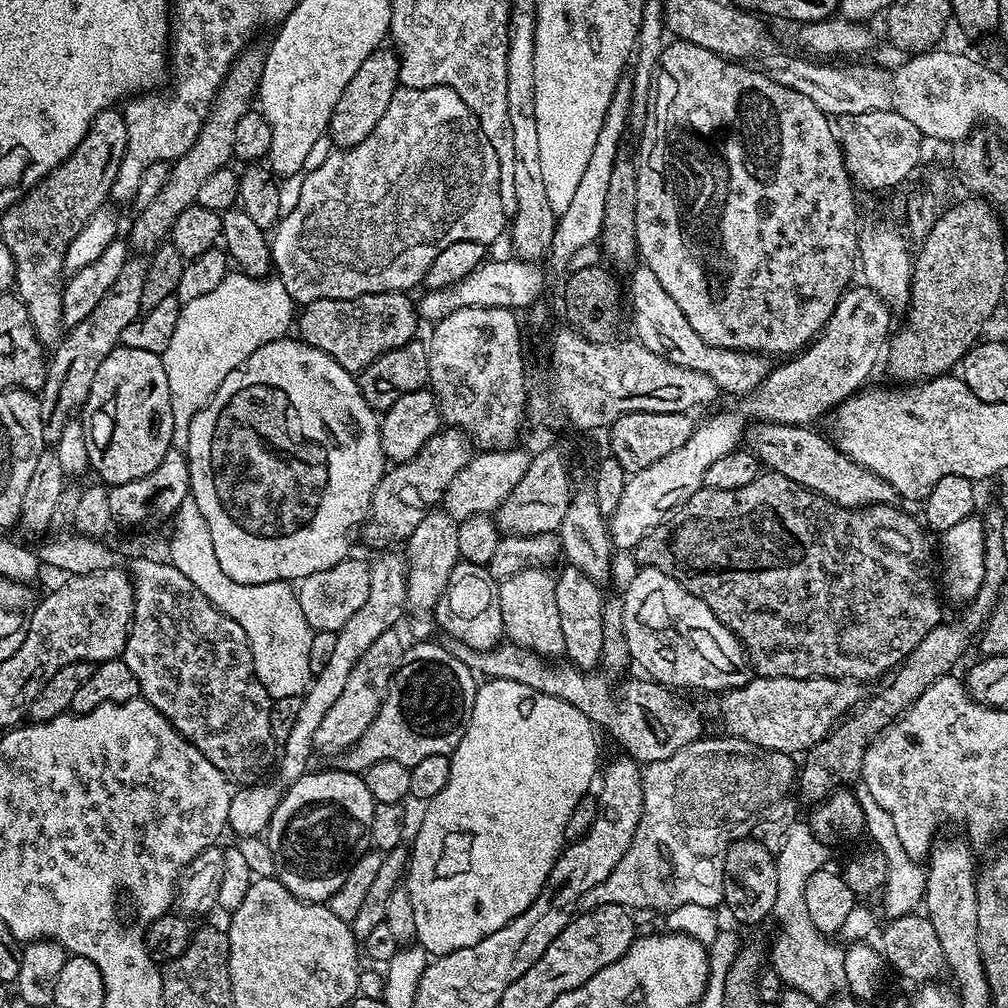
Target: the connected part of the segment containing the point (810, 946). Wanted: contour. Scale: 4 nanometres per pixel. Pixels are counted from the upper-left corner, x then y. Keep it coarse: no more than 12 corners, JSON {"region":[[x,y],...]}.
{"region":[[806,824],[775,857],[781,928],[768,948],[784,984],[821,1004],[848,983],[845,949],[805,902],[827,844]]}

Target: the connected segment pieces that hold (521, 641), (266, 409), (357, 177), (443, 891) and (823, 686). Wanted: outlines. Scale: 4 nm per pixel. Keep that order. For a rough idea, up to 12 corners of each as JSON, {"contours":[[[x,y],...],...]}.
{"contours":[[[527,568],[499,581],[504,635],[564,656],[556,576]],[[299,338],[196,413],[222,570],[349,559],[386,471],[357,377]],[[397,87],[270,243],[297,305],[408,292],[506,232],[449,88]],[[485,679],[410,845],[415,939],[494,934],[597,779],[582,710]],[[756,676],[719,697],[729,736],[807,753],[861,685]]]}

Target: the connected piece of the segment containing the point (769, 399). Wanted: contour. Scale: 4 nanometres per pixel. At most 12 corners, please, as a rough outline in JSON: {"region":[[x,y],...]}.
{"region":[[845,291],[769,371],[753,421],[808,426],[881,367],[893,313]]}

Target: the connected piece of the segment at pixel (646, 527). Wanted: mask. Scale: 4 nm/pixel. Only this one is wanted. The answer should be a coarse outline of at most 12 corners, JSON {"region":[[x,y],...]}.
{"region":[[726,417],[699,425],[686,446],[631,473],[606,524],[635,549],[704,476],[740,447]]}

